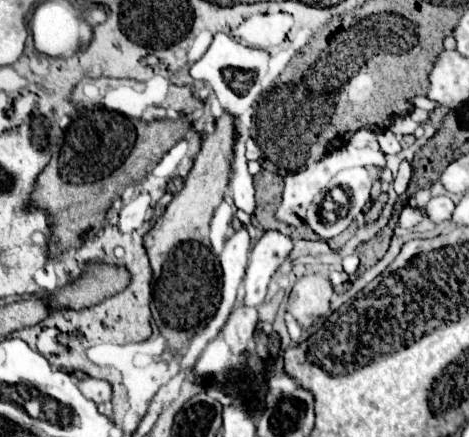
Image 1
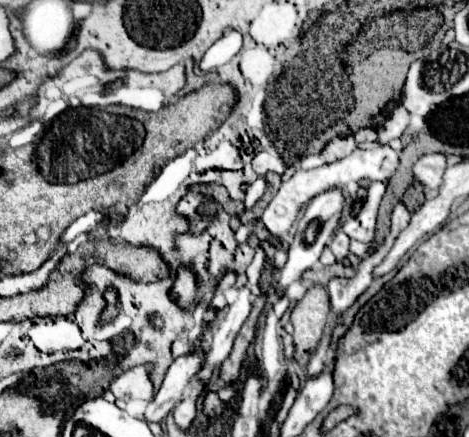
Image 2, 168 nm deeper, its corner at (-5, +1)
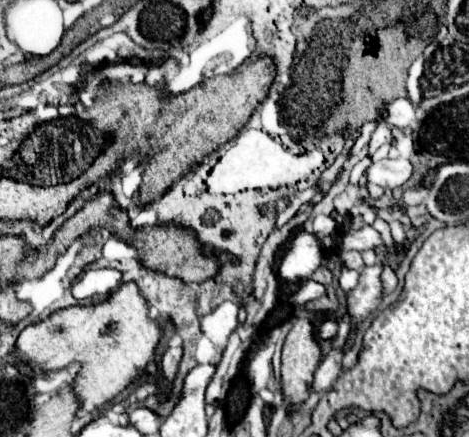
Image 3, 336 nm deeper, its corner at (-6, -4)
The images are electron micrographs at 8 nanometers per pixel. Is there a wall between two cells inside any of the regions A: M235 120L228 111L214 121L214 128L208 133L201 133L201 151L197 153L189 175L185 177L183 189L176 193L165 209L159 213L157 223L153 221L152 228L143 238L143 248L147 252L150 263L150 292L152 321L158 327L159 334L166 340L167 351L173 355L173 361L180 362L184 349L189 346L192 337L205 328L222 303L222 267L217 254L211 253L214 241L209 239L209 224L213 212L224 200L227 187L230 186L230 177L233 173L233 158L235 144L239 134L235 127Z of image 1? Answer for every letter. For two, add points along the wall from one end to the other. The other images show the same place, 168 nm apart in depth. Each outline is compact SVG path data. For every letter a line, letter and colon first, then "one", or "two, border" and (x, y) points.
A: one

